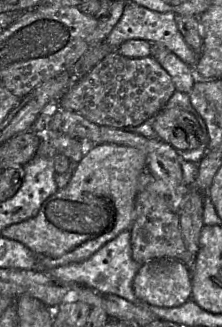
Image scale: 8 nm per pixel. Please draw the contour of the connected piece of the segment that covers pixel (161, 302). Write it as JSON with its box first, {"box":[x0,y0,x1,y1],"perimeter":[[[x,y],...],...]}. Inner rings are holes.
{"box":[133,259,192,307],"perimeter":[[[177,259],[149,261],[136,273],[133,291],[137,298],[150,305],[178,307],[192,299],[191,270]]]}

